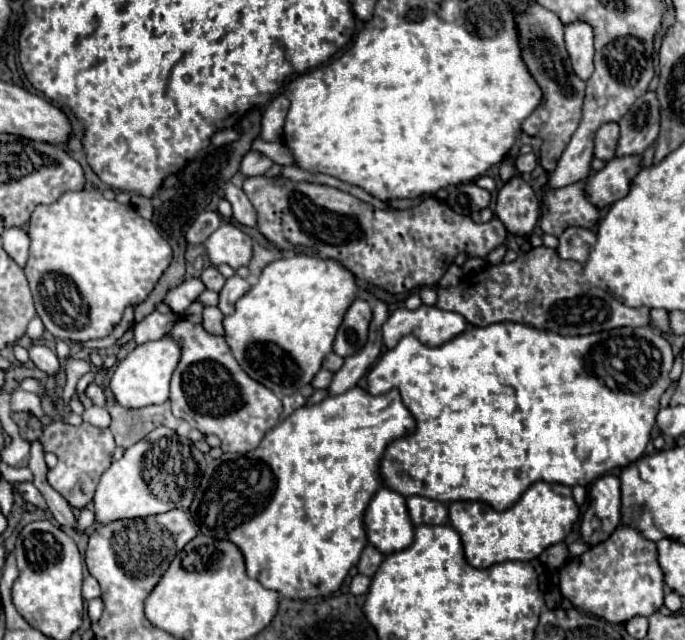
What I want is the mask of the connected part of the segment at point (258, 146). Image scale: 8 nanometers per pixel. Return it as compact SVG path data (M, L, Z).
M255 138L253 144L251 144L251 150L269 156L275 164L281 164L281 166L293 164L293 158L291 158L287 146L281 144L281 142L265 142L265 140L261 140L261 138Z

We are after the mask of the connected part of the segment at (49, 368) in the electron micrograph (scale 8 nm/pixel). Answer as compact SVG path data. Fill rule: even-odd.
M31 344L31 346L29 346L29 356L31 356L31 360L35 362L35 366L37 366L39 370L43 370L49 378L57 380L57 376L59 376L59 372L61 372L61 364L59 364L59 358L57 358L55 352L51 354L51 350L49 350L47 346Z

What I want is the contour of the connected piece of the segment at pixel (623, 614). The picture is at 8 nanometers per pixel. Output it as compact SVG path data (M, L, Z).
M619 526L605 542L593 546L591 550L587 550L581 556L569 560L559 570L559 576L561 576L559 590L575 608L581 608L589 614L605 618L607 622L613 622L613 624L627 622L633 616L651 616L663 604L663 572L657 562L655 542L643 538L637 530L633 530L629 526Z

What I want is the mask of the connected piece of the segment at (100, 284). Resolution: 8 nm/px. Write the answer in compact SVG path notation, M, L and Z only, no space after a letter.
M97 190L67 192L53 204L39 204L31 214L27 234L31 238L31 248L25 276L33 292L35 310L45 330L65 342L87 342L109 336L121 322L125 306L143 302L173 258L171 246L159 236L151 220L141 218L131 204L105 200Z

